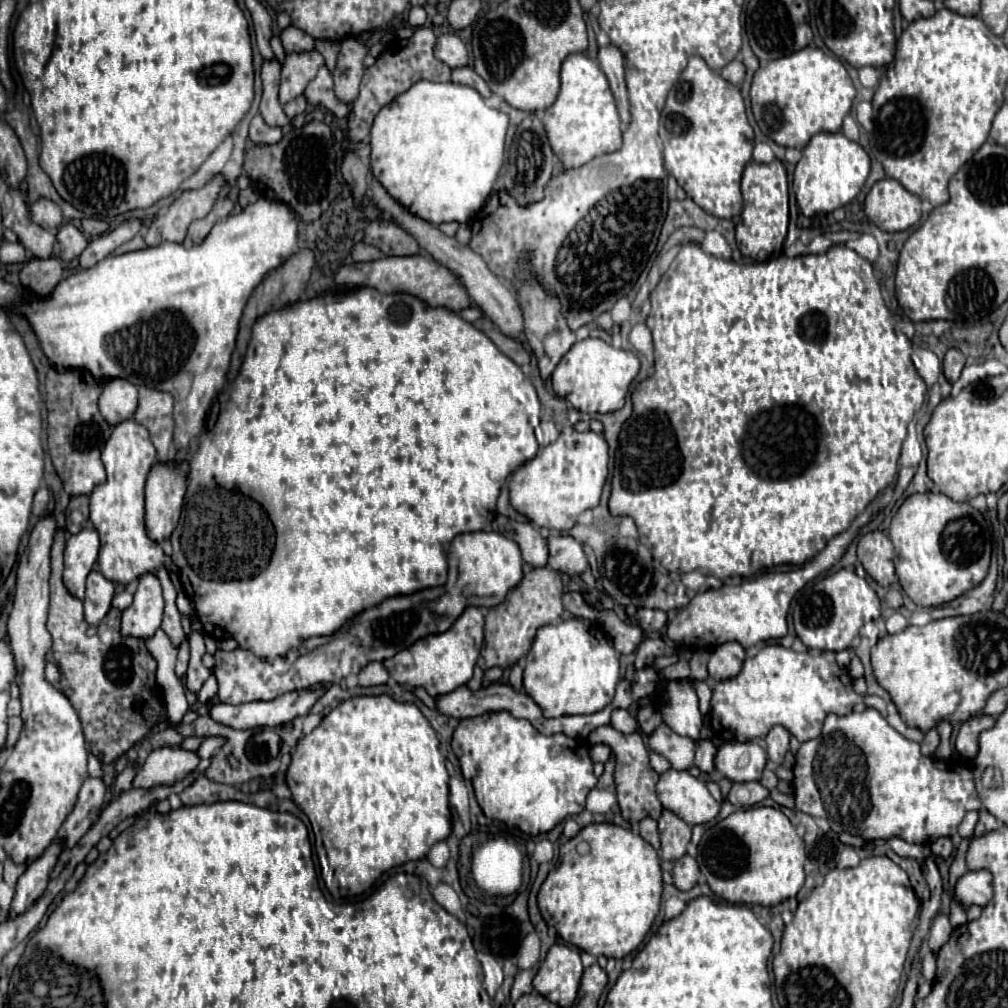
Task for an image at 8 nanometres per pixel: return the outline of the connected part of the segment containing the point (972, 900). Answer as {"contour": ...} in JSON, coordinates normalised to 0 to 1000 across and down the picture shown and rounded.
{"contour":[[[979,862],[973,864],[959,864],[945,882],[947,894],[955,902],[961,902],[963,898],[977,900],[985,890],[985,878],[983,878],[983,866]]]}

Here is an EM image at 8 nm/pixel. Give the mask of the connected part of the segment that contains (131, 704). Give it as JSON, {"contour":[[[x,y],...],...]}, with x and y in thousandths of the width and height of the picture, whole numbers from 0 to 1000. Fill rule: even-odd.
{"contour":[[[57,527],[51,549],[51,598],[47,610],[47,626],[53,634],[49,656],[61,666],[61,688],[76,703],[90,747],[102,759],[108,759],[138,737],[158,715],[168,717],[168,711],[154,678],[156,658],[144,644],[142,634],[120,630],[120,606],[110,604],[96,626],[92,630],[86,628],[88,618],[82,612],[82,598],[68,590],[61,576],[63,541],[64,527]]]}

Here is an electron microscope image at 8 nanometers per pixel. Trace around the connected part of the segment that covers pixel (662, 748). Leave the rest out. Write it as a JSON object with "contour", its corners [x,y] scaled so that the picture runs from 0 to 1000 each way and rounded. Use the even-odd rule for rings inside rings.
{"contour":[[[660,717],[644,731],[644,743],[658,749],[668,763],[686,763],[689,755],[689,735],[668,727]]]}

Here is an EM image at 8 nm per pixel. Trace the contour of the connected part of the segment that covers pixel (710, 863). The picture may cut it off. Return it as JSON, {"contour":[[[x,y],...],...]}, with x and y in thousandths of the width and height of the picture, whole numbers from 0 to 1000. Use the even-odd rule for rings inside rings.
{"contour":[[[745,801],[725,807],[701,822],[693,836],[693,862],[705,884],[721,896],[771,898],[797,880],[799,840],[785,814],[767,801]]]}

